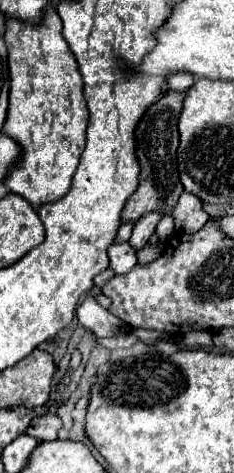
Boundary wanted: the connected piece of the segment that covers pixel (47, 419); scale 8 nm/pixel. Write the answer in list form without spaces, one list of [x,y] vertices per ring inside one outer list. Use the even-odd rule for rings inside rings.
[[[45,413],[39,415],[37,419],[33,419],[33,423],[27,427],[27,433],[37,437],[39,441],[53,441],[57,439],[57,431],[61,429],[61,419],[53,413]]]

